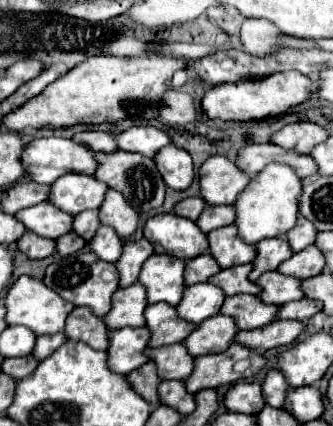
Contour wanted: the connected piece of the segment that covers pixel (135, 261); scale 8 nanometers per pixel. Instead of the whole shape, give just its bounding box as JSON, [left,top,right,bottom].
[115,238,153,288]

